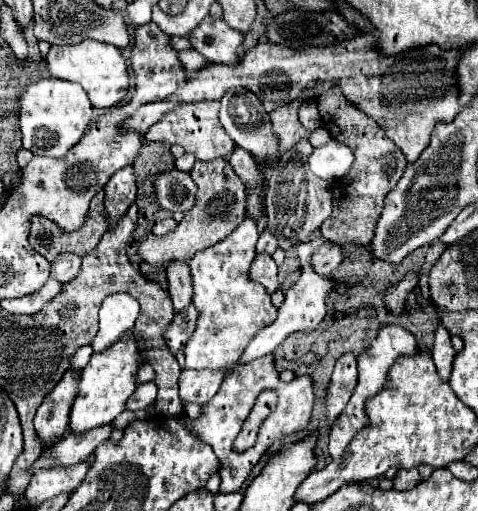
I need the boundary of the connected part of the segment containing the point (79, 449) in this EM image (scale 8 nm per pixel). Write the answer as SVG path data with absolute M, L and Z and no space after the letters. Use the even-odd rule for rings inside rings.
M98 427L94 431L86 431L86 435L70 435L66 433L54 447L48 447L42 451L40 459L32 463L28 469L30 475L34 475L40 469L54 469L54 467L70 467L86 459L98 445L102 445L108 435L112 433L112 427Z

